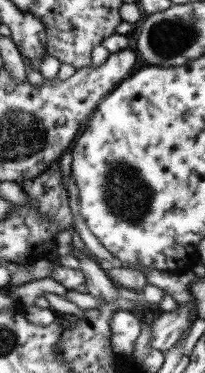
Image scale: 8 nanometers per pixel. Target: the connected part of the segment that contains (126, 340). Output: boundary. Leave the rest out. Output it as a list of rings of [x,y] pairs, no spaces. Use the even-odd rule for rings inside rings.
[[[117,310],[111,318],[111,347],[118,356],[129,357],[139,337],[144,318],[135,311]]]

